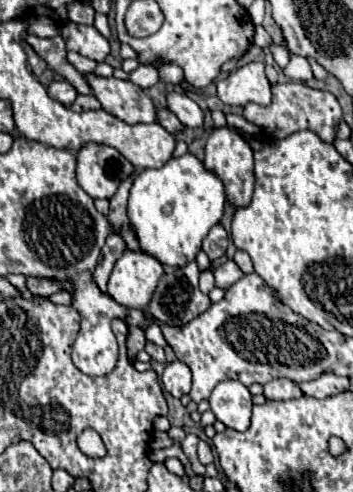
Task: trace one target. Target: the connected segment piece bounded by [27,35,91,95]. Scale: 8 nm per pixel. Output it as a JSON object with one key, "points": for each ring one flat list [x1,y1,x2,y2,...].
{"points":[[27,35,27,43,35,49,35,53,39,57,43,57,47,61,47,65,55,73,59,73,61,77,65,77,79,93,83,93,83,95,91,93,91,87,85,81,85,77,79,75,79,71,75,71,75,67,71,67,71,63,65,59,67,51,65,51,65,43,63,43,61,35,55,35,55,37,49,37,49,39]]}

